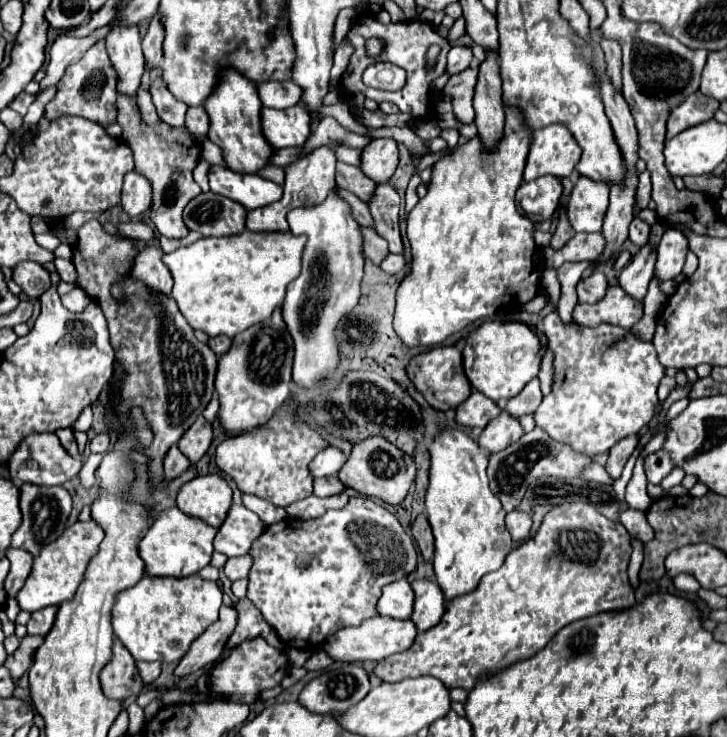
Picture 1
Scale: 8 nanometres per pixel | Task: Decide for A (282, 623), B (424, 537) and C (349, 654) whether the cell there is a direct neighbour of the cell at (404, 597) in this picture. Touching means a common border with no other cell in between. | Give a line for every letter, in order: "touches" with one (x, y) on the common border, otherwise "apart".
A: touches (381, 592)
B: apart
C: touches (393, 617)

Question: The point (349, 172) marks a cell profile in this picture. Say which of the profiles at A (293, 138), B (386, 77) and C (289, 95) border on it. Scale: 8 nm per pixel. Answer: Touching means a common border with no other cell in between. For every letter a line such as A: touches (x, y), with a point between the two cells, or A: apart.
A: apart
B: apart
C: apart

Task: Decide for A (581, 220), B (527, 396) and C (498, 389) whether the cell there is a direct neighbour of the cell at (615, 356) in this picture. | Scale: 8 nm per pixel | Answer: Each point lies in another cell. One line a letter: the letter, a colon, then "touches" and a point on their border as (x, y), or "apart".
A: apart
B: touches (539, 403)
C: touches (546, 337)

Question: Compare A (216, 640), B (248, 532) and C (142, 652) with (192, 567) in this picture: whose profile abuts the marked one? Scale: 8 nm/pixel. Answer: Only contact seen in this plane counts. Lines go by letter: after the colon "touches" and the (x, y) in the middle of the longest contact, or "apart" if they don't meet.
A: apart
B: touches (214, 538)
C: touches (171, 576)

